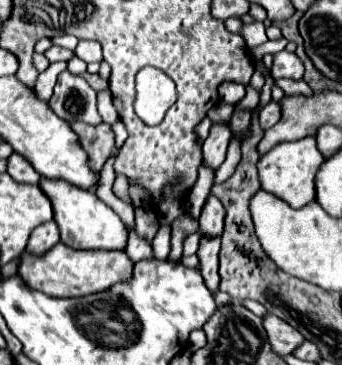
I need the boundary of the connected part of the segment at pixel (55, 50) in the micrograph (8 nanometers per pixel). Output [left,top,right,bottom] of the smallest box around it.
[45,46,73,62]

